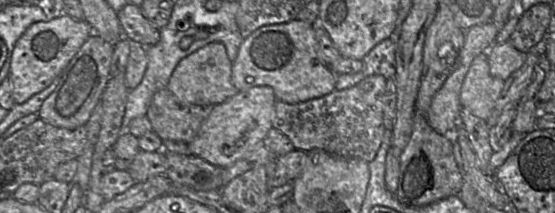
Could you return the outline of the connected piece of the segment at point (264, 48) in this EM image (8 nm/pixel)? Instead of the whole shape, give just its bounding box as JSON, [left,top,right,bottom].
[231,19,336,104]

